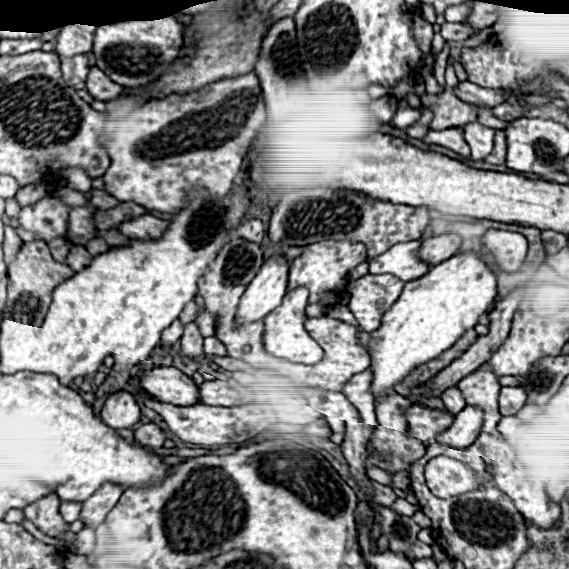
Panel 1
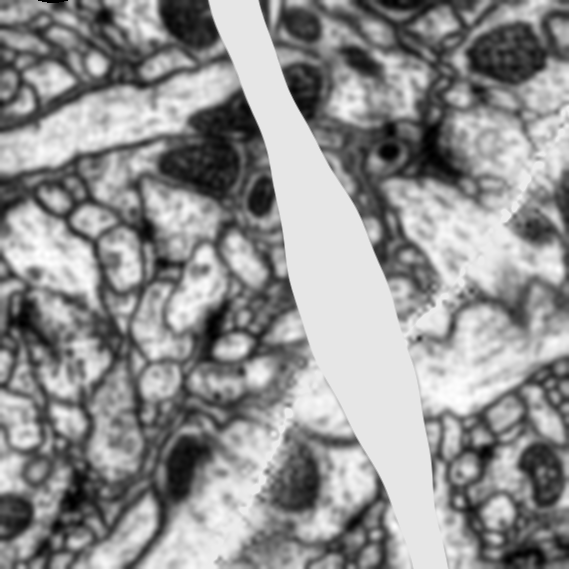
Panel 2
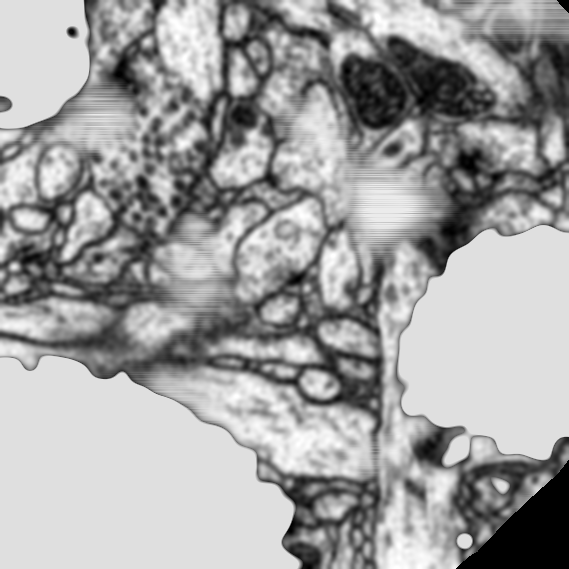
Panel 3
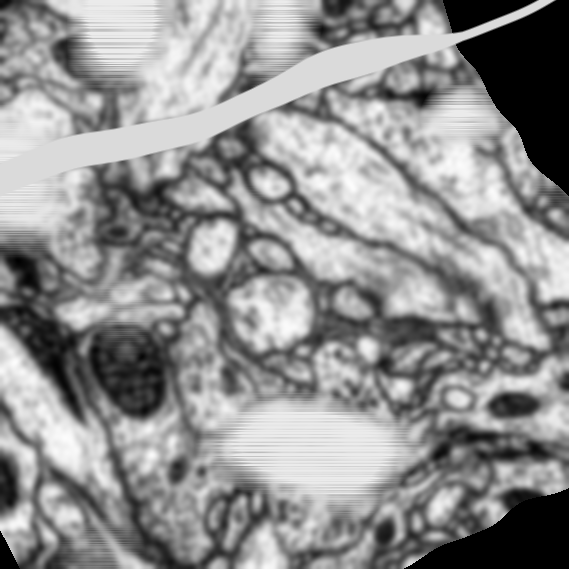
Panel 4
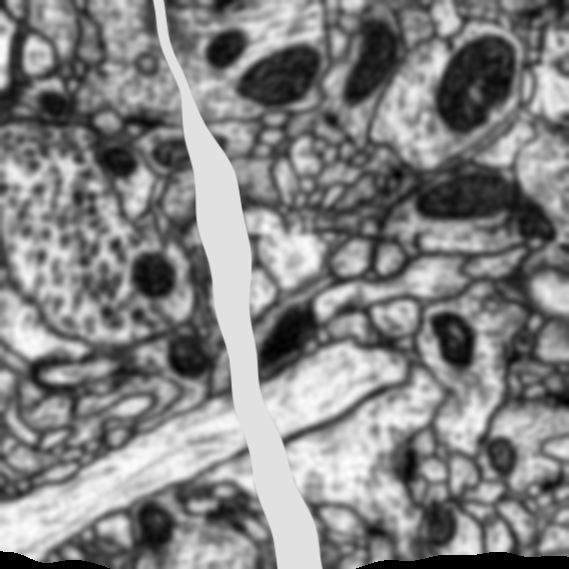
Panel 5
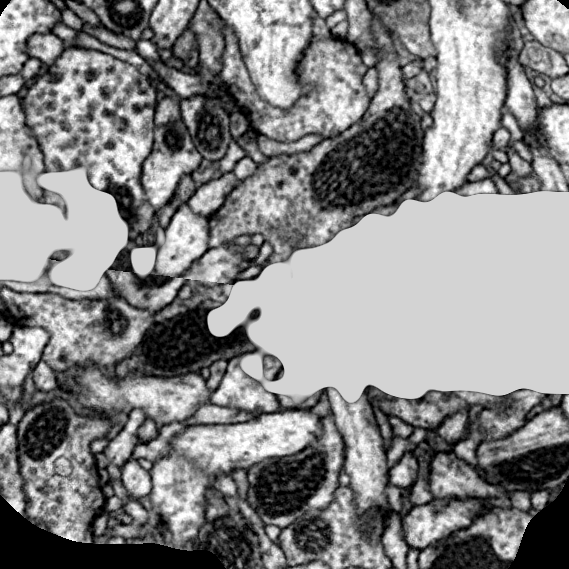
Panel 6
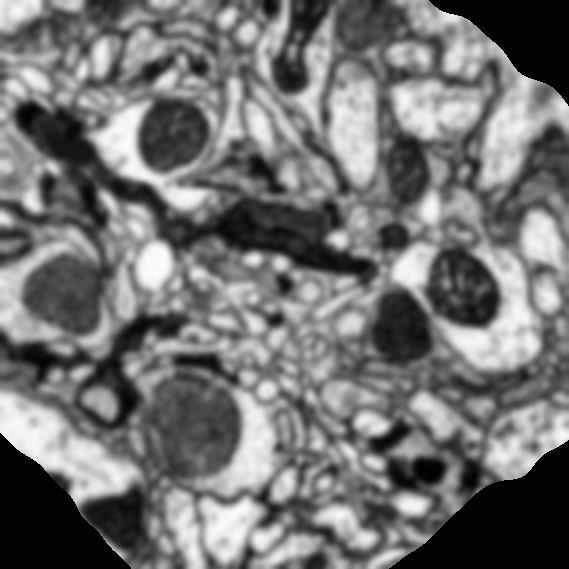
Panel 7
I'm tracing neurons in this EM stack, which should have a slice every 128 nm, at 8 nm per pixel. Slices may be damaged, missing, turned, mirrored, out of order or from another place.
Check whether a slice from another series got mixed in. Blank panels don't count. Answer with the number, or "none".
7

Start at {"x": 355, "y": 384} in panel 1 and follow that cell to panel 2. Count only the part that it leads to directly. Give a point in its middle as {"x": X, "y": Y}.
{"x": 122, "y": 309}

